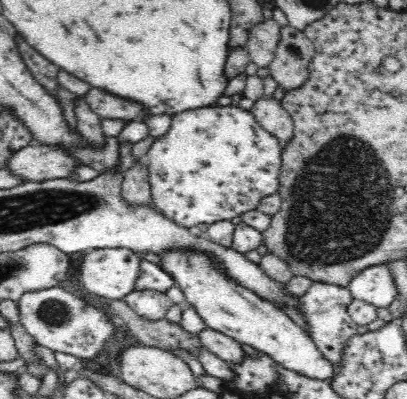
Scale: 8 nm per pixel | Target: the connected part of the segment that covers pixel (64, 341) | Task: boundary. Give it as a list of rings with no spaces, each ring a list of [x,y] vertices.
[[[55,286],[46,290],[28,292],[18,300],[20,309],[20,321],[24,323],[24,329],[32,338],[44,348],[49,348],[53,353],[60,352],[76,357],[80,360],[94,360],[98,358],[112,340],[116,338],[120,326],[114,322],[113,312],[106,312],[100,306],[94,306],[92,302],[86,302],[69,291]]]

